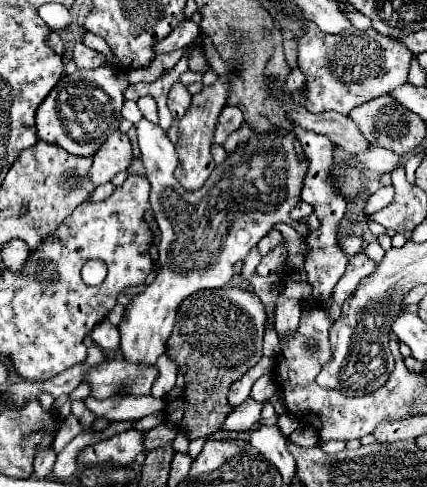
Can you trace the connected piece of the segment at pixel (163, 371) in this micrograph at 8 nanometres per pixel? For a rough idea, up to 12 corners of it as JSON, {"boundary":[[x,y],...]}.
{"boundary":[[166,355],[158,359],[158,379],[150,393],[164,395],[174,387],[178,369]]}

